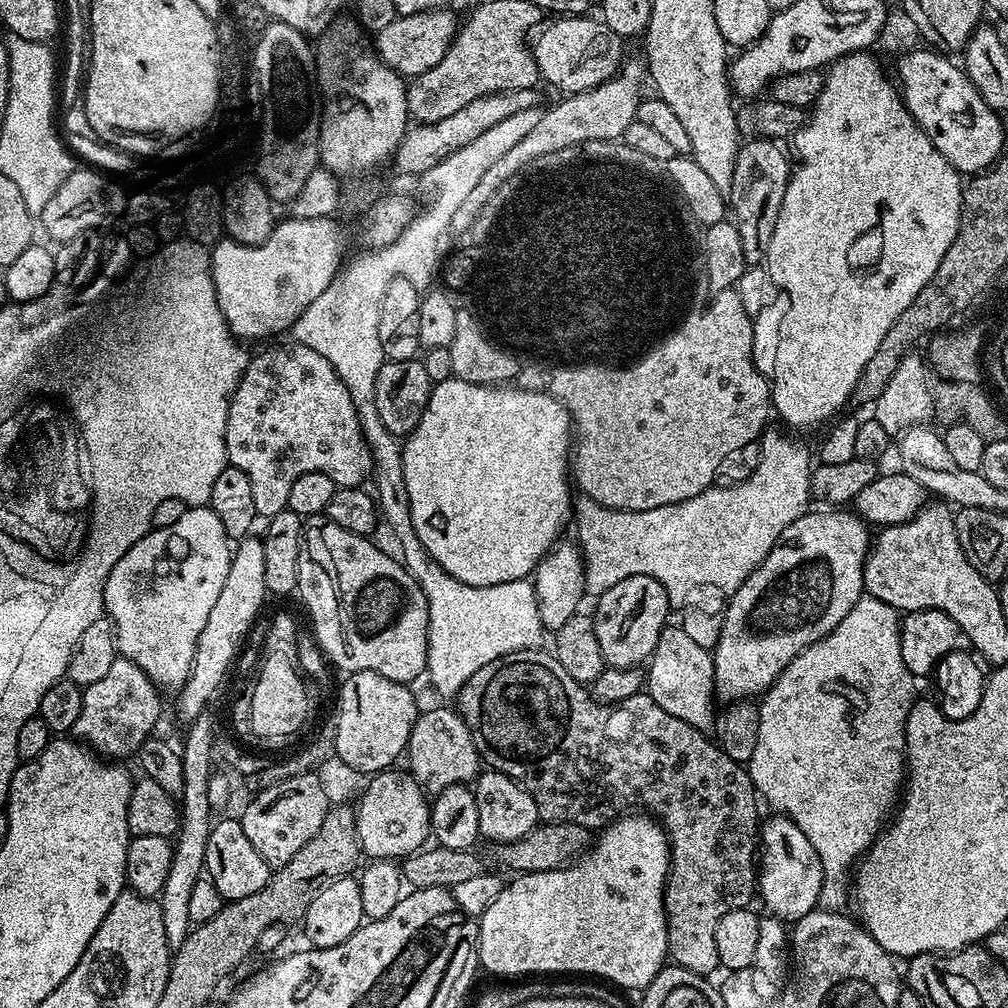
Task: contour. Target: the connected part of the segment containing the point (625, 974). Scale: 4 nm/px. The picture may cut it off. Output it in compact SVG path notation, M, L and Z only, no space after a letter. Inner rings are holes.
M625 814L619 820L613 820L607 828L603 829L595 837L591 847L575 862L563 868L551 868L545 872L526 872L512 878L512 881L509 879L498 894L498 898L494 898L494 902L490 902L490 906L486 906L486 910L478 917L475 955L478 960L480 956L481 966L496 976L528 978L533 974L576 974L572 972L581 972L584 975L581 977L599 978L620 990L625 990L624 988L646 989L650 986L650 982L654 982L657 974L666 967L666 961L669 959L664 888L668 885L668 871L671 865L672 851L668 845L668 835L664 832L663 824L648 814Z

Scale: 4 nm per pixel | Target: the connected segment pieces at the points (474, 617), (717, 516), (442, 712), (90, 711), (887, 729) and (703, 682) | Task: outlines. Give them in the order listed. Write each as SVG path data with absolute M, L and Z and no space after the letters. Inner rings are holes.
M539 107L518 110L518 114L510 114L510 118L502 118L495 126L490 126L490 130L485 130L483 134L478 134L474 142L466 142L454 154L450 154L438 166L434 166L429 172L423 173L422 181L428 188L432 188L432 201L424 209L417 211L413 215L412 221L390 242L390 246L382 246L371 250L361 251L361 256L353 262L352 265L345 267L337 275L329 288L294 322L290 330L290 336L295 343L302 346L310 346L310 350L318 350L330 366L342 378L344 385L350 390L352 401L356 403L356 413L360 418L360 425L364 431L364 441L368 444L368 449L372 452L372 470L376 488L374 487L374 496L378 501L378 512L388 523L388 528L392 531L392 536L396 539L396 544L400 547L398 551L399 559L402 561L408 573L416 579L416 585L422 590L422 594L428 603L428 667L426 669L426 680L436 687L436 692L440 696L455 697L459 693L460 687L470 678L470 674L478 674L482 666L494 662L511 652L521 652L527 648L539 649L540 644L546 636L546 629L542 621L539 620L538 602L535 601L535 586L531 579L515 580L514 582L502 582L498 586L466 586L462 582L455 580L446 570L442 570L428 556L427 550L418 542L418 534L412 525L410 518L410 504L406 494L406 478L404 477L404 454L401 441L386 426L382 426L382 418L378 418L378 402L374 402L374 382L378 382L378 370L385 362L385 354L382 350L382 338L378 338L378 318L382 314L382 294L386 294L386 286L394 282L394 278L406 278L415 288L421 290L427 289L432 279L437 279L438 265L440 260L440 239L452 228L452 219L454 213L458 211L458 206L478 186L478 181L482 179L482 174L490 170L490 166L502 154L507 154L513 146L521 140L538 122L541 109Z
M773 426L765 427L759 441L760 461L756 469L745 480L728 484L725 488L713 486L694 498L686 498L681 504L658 506L654 510L623 512L617 508L607 508L594 502L589 496L577 495L574 500L574 528L580 535L578 547L583 556L585 570L584 591L589 597L598 598L610 586L618 586L622 578L643 575L663 580L672 586L676 580L676 556L684 560L684 572L696 584L713 584L725 590L735 590L746 582L750 573L770 554L773 544L778 542L782 530L790 526L796 517L809 507L812 490L812 469L814 456L808 453L804 444L798 444L787 436L787 431L779 432ZM676 524L684 524L681 532L676 532Z
M432 708L429 712L421 711L416 717L414 726L410 730L410 738L406 749L407 771L418 781L425 793L435 794L446 790L446 786L455 784L468 784L475 781L482 771L482 761L476 753L474 738L466 726L466 722L460 716L459 711L448 708Z
M117 655L110 671L99 682L83 689L83 694L82 714L78 714L71 735L101 757L112 762L123 761L123 756L135 757L155 733L152 731L160 720L161 693L144 671L124 656Z
M867 594L861 596L854 606L854 610L850 610L850 614L846 614L846 618L842 618L842 622L838 622L838 626L830 635L814 642L814 646L802 650L802 654L798 654L798 658L794 658L790 662L790 666L786 670L782 670L782 674L777 678L775 684L763 693L758 704L760 710L758 746L754 746L754 754L748 759L746 765L748 773L757 793L763 799L765 796L776 807L773 809L777 813L791 818L798 826L798 830L802 830L802 834L806 834L806 838L810 838L810 846L814 846L824 871L819 907L829 910L843 909L845 907L843 904L847 902L848 898L850 900L850 878L848 882L848 875L850 877L853 875L854 865L852 866L852 863L856 864L872 847L877 837L884 832L906 784L904 731L906 730L906 720L918 693L916 693L917 681L910 674L906 662L902 660L901 619L901 613L897 612L895 608L891 608L886 602Z
M666 626L662 630L658 646L654 646L646 664L646 692L666 714L682 718L682 722L705 734L711 733L711 728L713 731L718 720L718 704L712 652L698 646L698 642L693 642L679 626Z

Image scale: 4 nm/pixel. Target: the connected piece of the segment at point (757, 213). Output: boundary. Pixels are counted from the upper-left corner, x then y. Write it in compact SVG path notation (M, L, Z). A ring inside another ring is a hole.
M745 139L736 155L732 189L726 193L730 201L730 216L742 238L742 254L746 254L749 266L763 265L767 261L778 210L782 210L782 198L786 198L790 163L780 148L783 147L775 140Z

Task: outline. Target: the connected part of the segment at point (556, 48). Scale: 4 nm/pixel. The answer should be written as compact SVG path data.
M564 14L549 19L552 21L535 33L536 41L535 36L531 41L532 57L540 71L541 81L545 85L553 84L560 94L585 92L606 82L620 71L626 59L622 37L614 34L603 19L591 20L590 17L588 14Z

